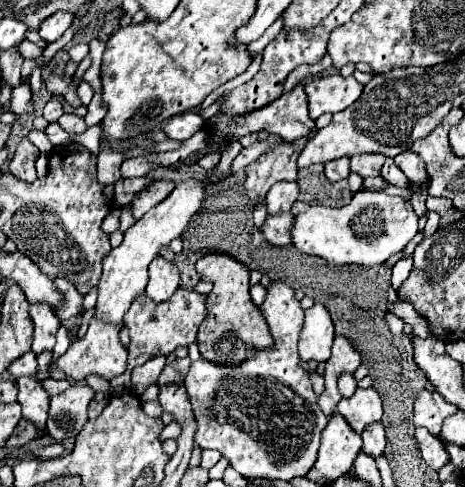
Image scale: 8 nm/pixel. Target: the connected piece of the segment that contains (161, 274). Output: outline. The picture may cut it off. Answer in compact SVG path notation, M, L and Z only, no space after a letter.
M158 257L150 263L150 281L146 285L146 295L154 301L154 303L162 303L166 299L170 299L174 295L174 291L178 289L180 283L180 275L174 263Z

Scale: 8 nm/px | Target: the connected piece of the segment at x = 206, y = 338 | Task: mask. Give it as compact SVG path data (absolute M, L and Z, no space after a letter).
M206 253L196 261L196 273L202 281L210 281L214 287L206 295L206 317L198 329L198 347L204 359L216 363L240 363L246 347L270 347L270 331L262 319L260 309L250 299L250 269L232 255Z

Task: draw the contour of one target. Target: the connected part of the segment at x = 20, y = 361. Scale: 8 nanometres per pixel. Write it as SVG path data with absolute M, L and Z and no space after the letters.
M32 351L24 353L22 357L18 357L10 367L8 367L8 373L18 379L22 375L32 375L32 371L36 369L36 355Z

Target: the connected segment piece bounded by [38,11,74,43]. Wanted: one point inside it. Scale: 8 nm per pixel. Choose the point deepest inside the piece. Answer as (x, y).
(55, 27)

